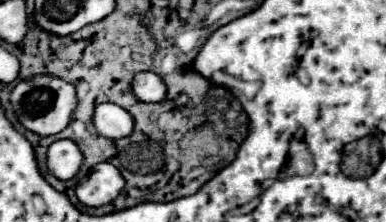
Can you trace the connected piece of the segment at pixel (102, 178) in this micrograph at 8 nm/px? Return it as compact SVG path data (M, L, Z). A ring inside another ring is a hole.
M101 162L89 170L89 174L77 184L77 198L85 206L103 206L113 202L125 188L125 178L121 172L109 164Z

